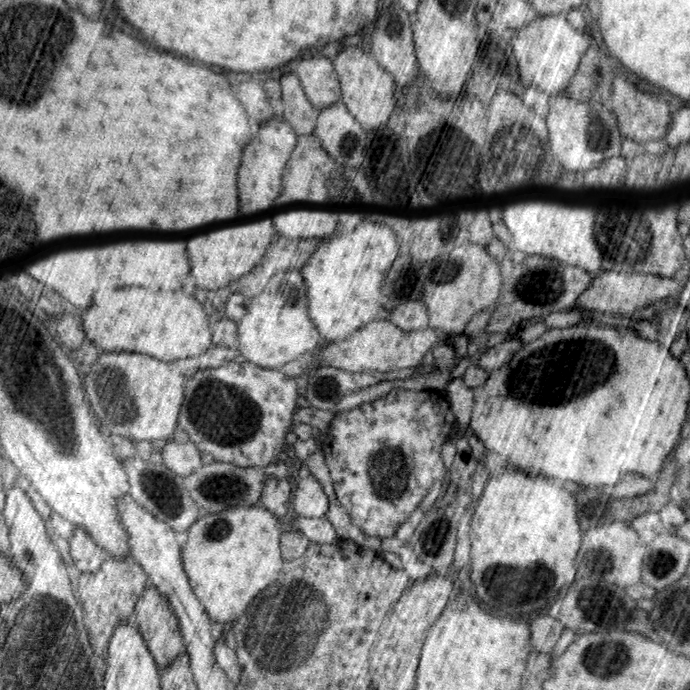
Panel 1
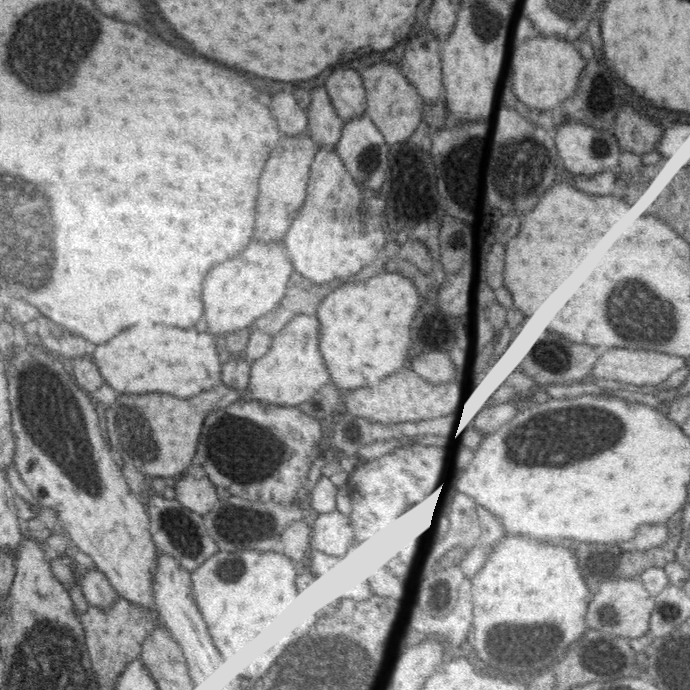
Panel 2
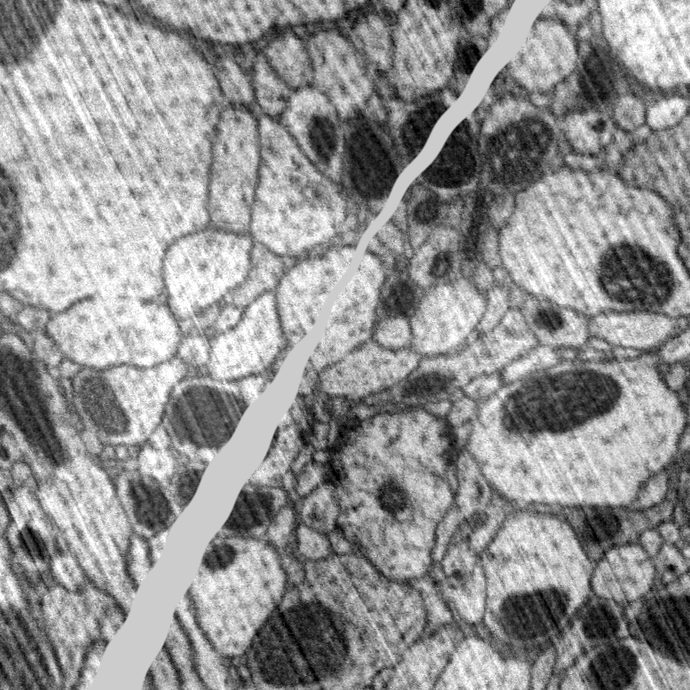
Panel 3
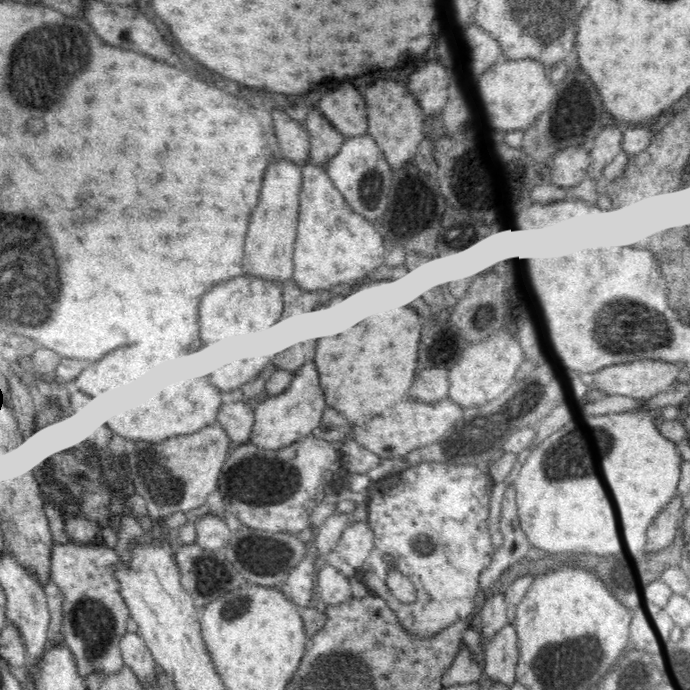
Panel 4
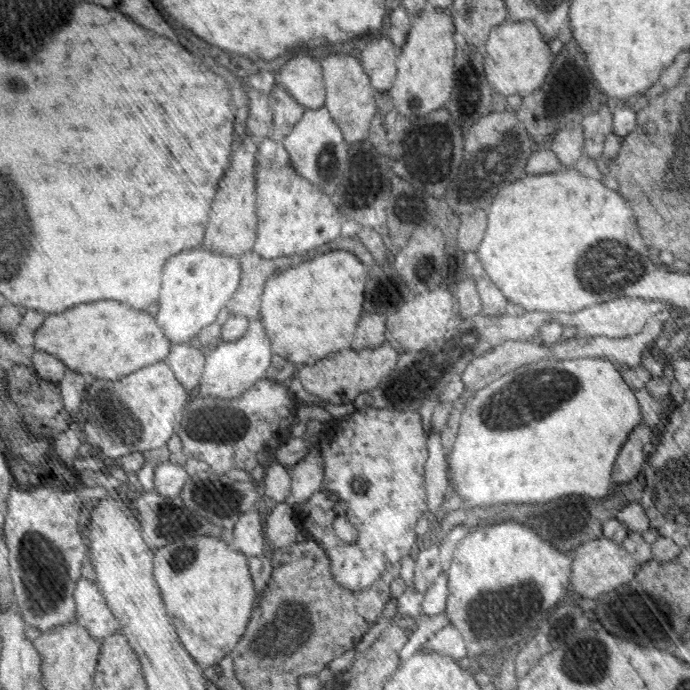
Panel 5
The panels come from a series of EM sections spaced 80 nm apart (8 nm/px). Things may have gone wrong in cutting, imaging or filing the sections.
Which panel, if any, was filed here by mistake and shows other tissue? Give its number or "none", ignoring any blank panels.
none

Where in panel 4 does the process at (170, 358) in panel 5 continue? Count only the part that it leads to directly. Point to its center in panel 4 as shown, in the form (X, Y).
(238, 417)

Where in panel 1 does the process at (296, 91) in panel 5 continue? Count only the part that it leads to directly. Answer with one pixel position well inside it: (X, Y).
(319, 77)

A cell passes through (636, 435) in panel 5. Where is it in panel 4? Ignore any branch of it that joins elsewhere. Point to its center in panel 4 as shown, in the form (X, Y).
(659, 537)

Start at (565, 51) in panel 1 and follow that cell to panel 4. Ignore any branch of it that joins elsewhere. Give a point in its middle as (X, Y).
(514, 92)

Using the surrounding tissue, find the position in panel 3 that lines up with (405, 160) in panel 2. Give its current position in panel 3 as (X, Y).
(366, 126)

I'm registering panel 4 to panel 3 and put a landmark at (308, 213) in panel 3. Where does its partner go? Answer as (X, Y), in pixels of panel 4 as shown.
(351, 249)

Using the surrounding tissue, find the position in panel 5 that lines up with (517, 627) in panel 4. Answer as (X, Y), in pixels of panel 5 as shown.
(457, 569)

